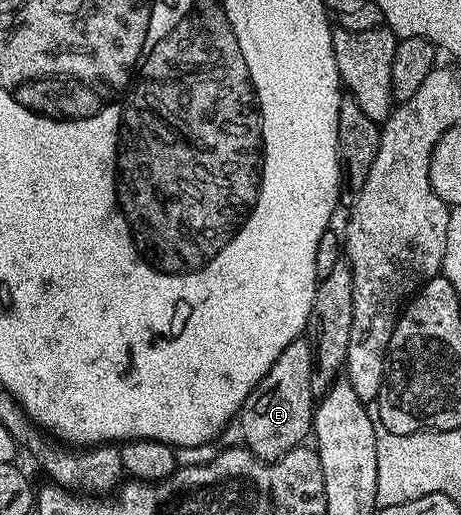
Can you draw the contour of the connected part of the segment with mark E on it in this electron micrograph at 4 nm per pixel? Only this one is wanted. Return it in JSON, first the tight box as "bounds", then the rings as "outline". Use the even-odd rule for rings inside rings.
{"bounds":[238,338,314,460],"outline":[[[301,338],[290,342],[290,346],[286,346],[286,350],[278,354],[274,366],[266,370],[238,413],[244,435],[243,447],[249,448],[259,460],[282,458],[290,450],[301,447],[307,441],[304,439],[309,439],[314,411],[314,348],[306,341],[307,339]]]}

